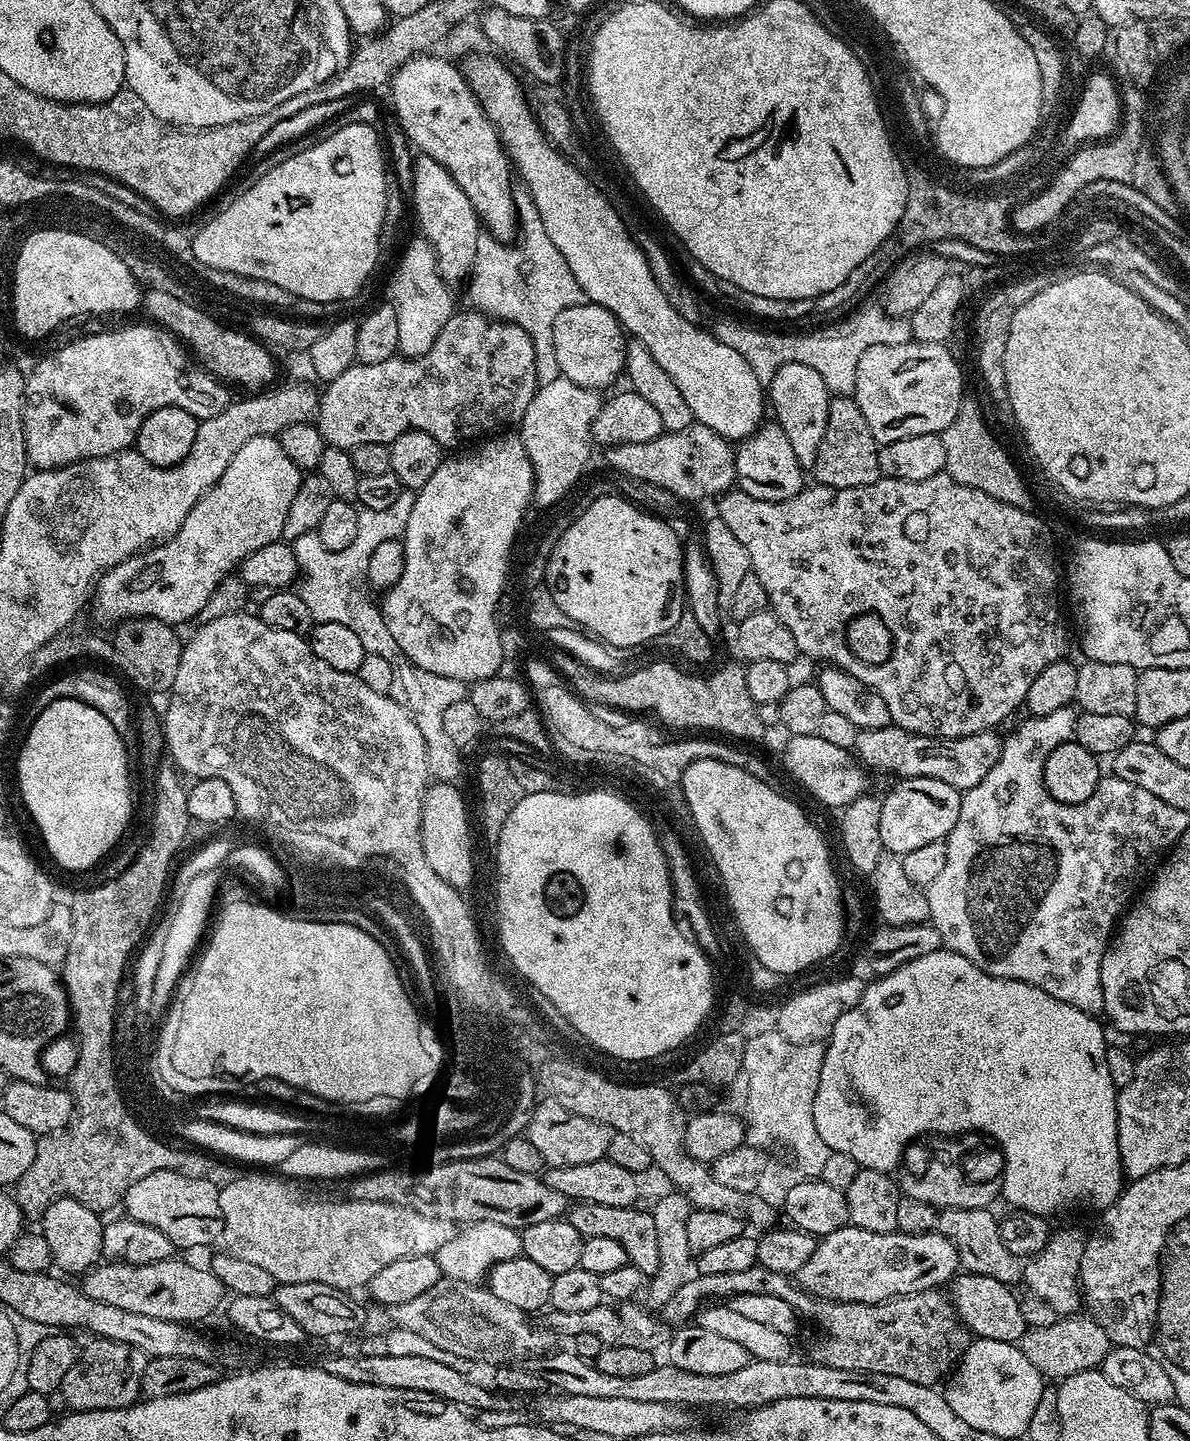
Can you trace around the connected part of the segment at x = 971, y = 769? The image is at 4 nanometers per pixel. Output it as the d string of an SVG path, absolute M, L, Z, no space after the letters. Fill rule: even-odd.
M891 722L884 728L861 728L854 734L853 757L860 760L872 772L885 772L900 780L914 778L938 778L946 786L954 786L959 792L969 792L986 776L990 766L1000 757L1001 737L989 730L970 734L953 740L942 740L934 736L919 736Z

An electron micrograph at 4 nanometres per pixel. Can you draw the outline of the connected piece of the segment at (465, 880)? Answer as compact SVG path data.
M440 780L425 791L423 810L420 814L420 833L423 852L434 872L447 884L466 890L474 878L472 834L466 804L459 790L450 784L453 783Z

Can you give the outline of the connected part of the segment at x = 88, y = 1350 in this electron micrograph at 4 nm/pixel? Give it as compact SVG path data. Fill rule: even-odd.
M89 1339L89 1344L79 1349L74 1366L62 1378L58 1396L69 1405L74 1412L89 1412L90 1410L118 1410L129 1408L131 1404L141 1399L142 1374L146 1370L149 1356L138 1346L126 1346L122 1342Z

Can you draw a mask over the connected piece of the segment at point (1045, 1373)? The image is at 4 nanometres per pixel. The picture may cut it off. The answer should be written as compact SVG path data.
M1073 1314L1067 1318L1057 1318L1052 1325L1025 1327L1018 1346L1041 1376L1049 1381L1059 1382L1079 1372L1099 1369L1108 1353L1110 1341L1106 1330L1102 1330L1102 1326L1098 1326L1091 1315Z

